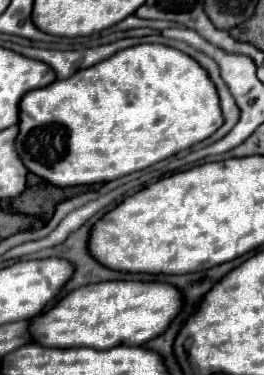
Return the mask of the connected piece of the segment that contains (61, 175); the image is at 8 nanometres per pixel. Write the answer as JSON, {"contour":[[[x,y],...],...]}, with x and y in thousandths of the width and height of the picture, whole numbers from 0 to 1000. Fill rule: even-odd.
{"contour":[[[530,117],[530,123],[500,123],[477,133],[439,139],[432,149],[417,149],[409,160],[386,160],[326,187],[303,187],[295,197],[250,208],[250,213],[212,213],[197,224],[182,224],[174,235],[152,240],[114,240],[106,251],[91,251],[91,261],[76,267],[76,299],[68,299],[68,363],[61,363],[61,405],[83,427],[83,437],[129,459],[136,469],[152,469],[159,480],[189,485],[197,496],[311,496],[311,491],[371,491],[371,485],[417,485],[432,475],[477,469],[492,459],[515,453],[545,453],[682,400],[720,395],[742,379],[765,379],[773,368],[803,363],[833,336],[841,336],[841,293],[826,283],[826,251],[811,240],[811,224],[795,219],[795,203],[780,197],[780,187],[765,187],[765,176],[727,160],[712,144],[644,128],[644,123],[614,123],[614,117]]]}

